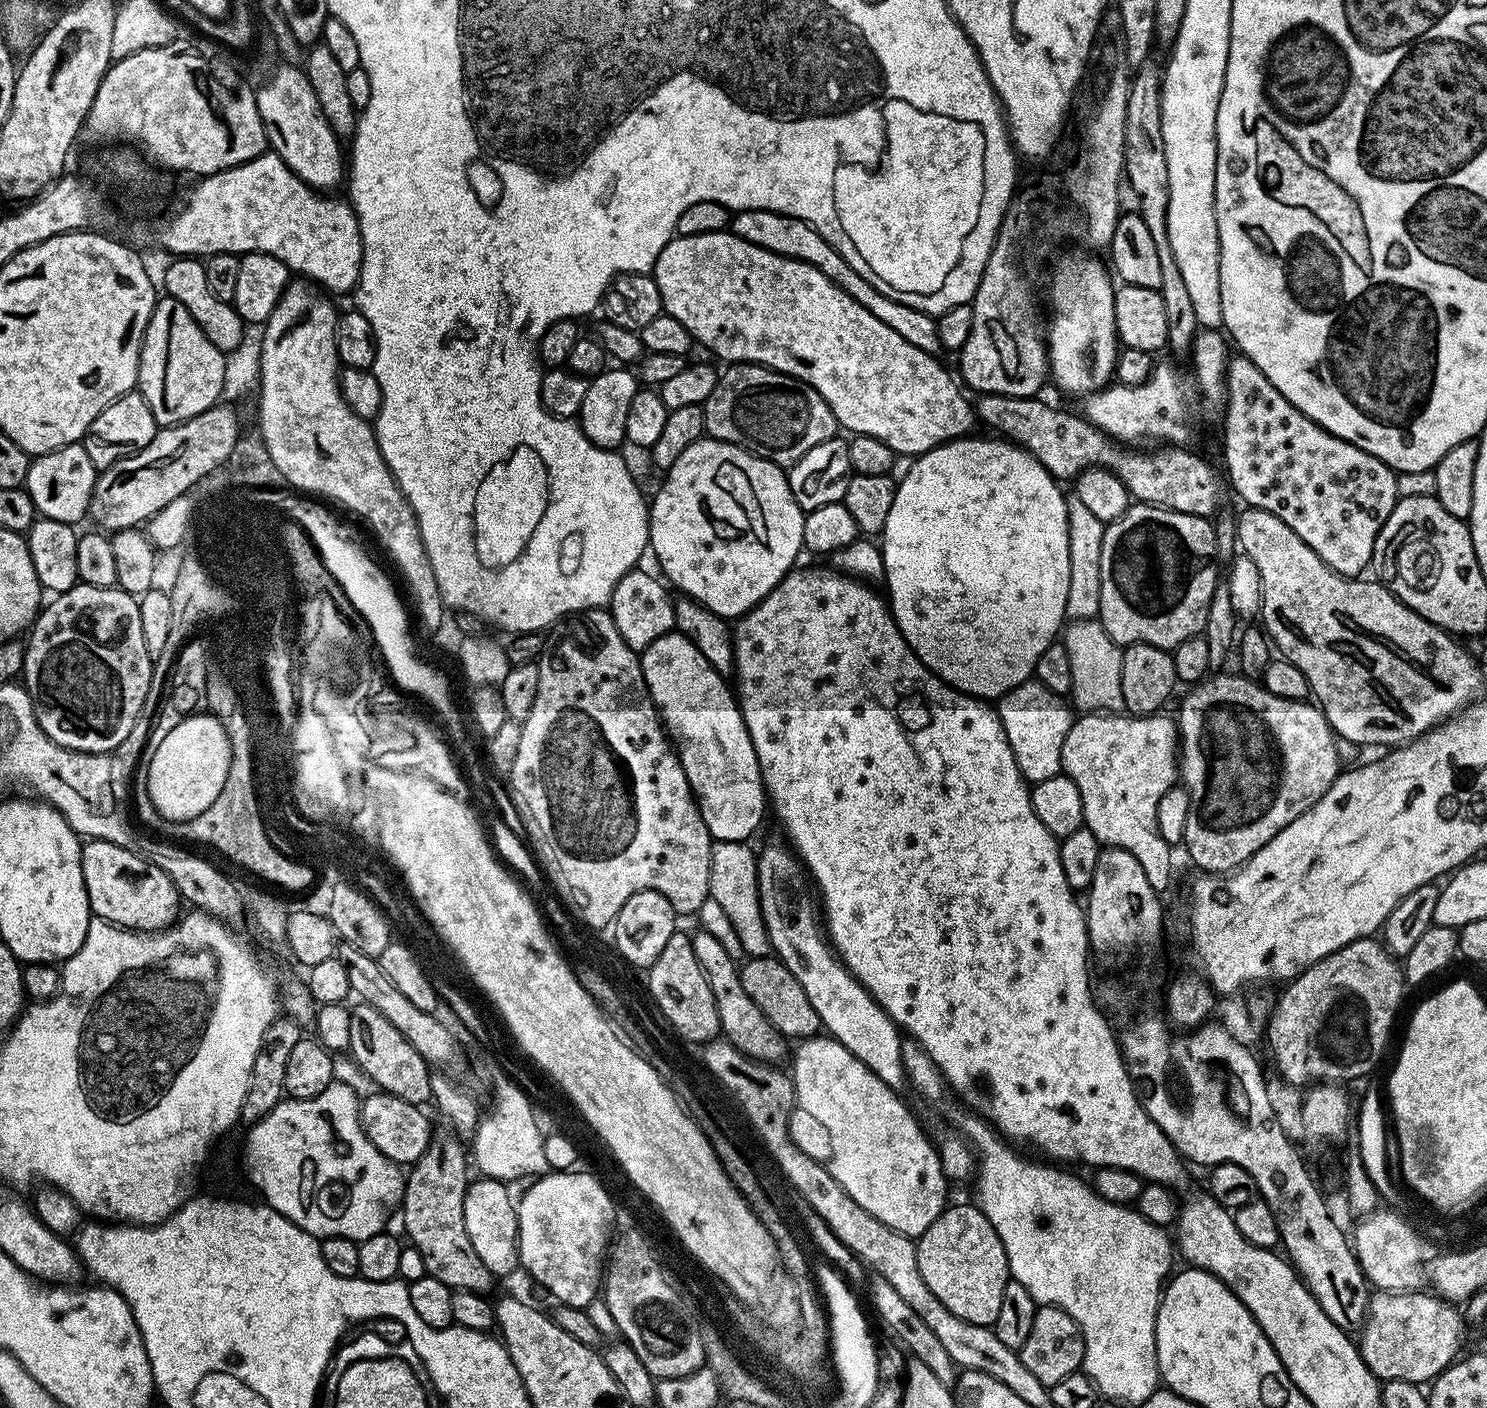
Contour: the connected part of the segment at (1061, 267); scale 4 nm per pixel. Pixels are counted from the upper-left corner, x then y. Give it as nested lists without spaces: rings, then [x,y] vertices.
[[[1092,256],[1062,260],[1053,270],[1052,285],[1048,288],[1048,300],[1052,303],[1053,312],[1052,325],[1046,328],[1050,380],[1062,391],[1079,398],[1107,388],[1116,371],[1116,288],[1106,264],[1105,268],[1102,261]]]

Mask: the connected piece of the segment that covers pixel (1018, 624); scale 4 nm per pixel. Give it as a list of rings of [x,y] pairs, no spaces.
[[[969,434],[961,436],[959,440],[950,440],[946,444],[940,444],[936,448],[932,448],[929,452],[921,452],[915,457],[913,462],[913,470],[896,485],[896,493],[894,494],[894,506],[890,506],[890,515],[886,518],[886,526],[882,533],[882,551],[884,553],[884,578],[883,583],[888,584],[888,592],[886,591],[886,600],[890,605],[890,614],[896,620],[896,625],[901,634],[906,638],[906,642],[914,650],[914,654],[923,662],[934,675],[940,677],[951,688],[957,688],[959,692],[966,692],[969,696],[983,698],[985,701],[992,702],[997,698],[1004,696],[1010,690],[1014,690],[1022,683],[1023,680],[1029,679],[1035,673],[1038,658],[1042,658],[1042,650],[1046,650],[1046,646],[1050,646],[1061,635],[1062,629],[1066,624],[1067,610],[1066,602],[1070,585],[1070,538],[1068,537],[1067,524],[1067,502],[1065,493],[1060,493],[1061,485],[1056,477],[1051,476],[1046,470],[1046,466],[1042,466],[1042,462],[1038,462],[1038,458],[1034,458],[1034,454],[1030,454],[1025,448],[1019,448],[1017,444],[1003,438],[992,438],[996,440],[987,440],[984,436],[976,436],[977,434]]]

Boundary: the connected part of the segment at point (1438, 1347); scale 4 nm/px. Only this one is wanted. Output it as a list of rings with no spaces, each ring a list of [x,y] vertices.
[[[1409,1290],[1407,1292],[1377,1291],[1368,1302],[1368,1319],[1358,1332],[1360,1356],[1376,1379],[1405,1380],[1411,1384],[1427,1385],[1436,1379],[1449,1364],[1461,1355],[1460,1343],[1464,1340],[1464,1320],[1455,1303],[1449,1302],[1431,1291]]]

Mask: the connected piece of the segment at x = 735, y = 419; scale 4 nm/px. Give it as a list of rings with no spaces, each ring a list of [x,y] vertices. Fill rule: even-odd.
[[[733,363],[719,373],[710,398],[703,402],[704,431],[711,439],[738,444],[772,464],[791,466],[822,442],[837,435],[830,406],[806,382],[761,364]]]

